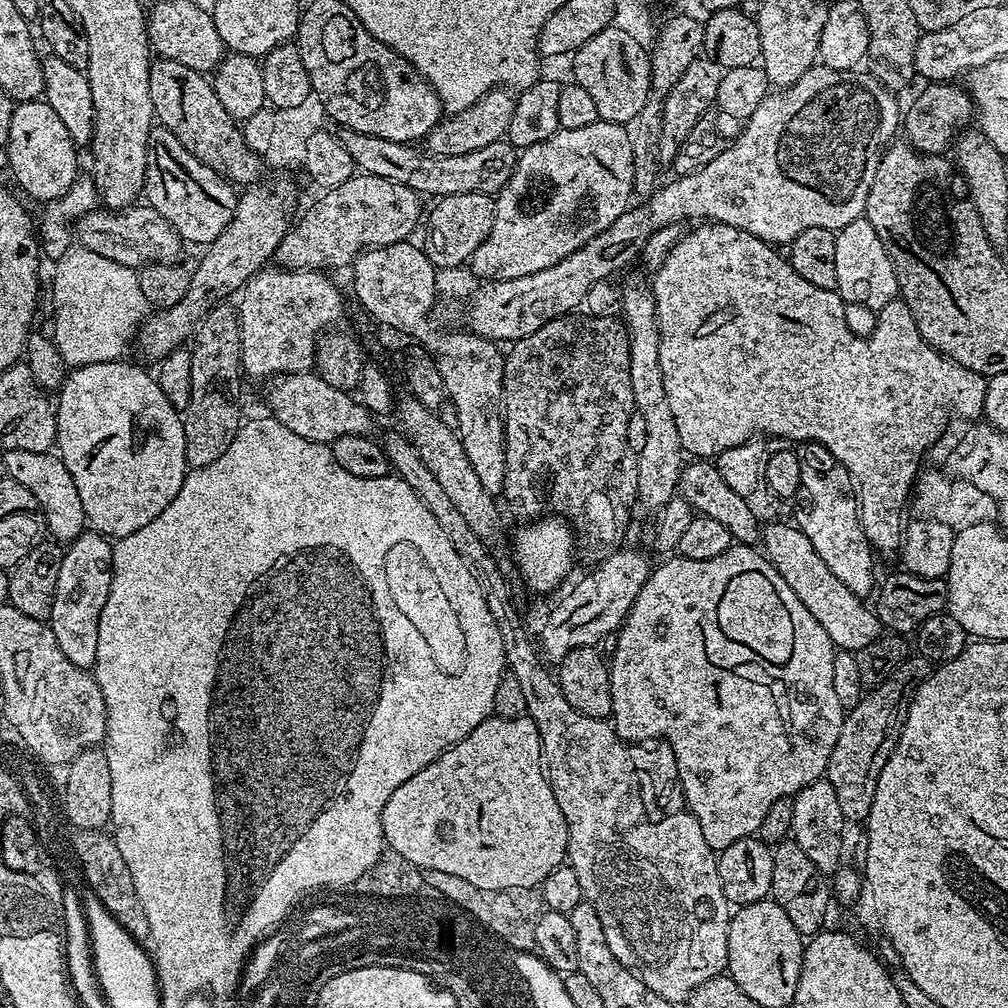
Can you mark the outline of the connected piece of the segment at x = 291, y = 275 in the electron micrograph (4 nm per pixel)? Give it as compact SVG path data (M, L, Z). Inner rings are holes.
M277 266L265 267L264 271L256 273L242 289L242 295L239 297L238 315L240 317L240 363L243 371L252 376L264 376L271 378L273 376L285 376L285 374L294 374L295 372L306 372L313 367L316 358L316 341L320 339L325 330L331 329L340 320L340 315L344 312L344 300L340 297L340 288L328 276L320 270L309 269L288 269Z

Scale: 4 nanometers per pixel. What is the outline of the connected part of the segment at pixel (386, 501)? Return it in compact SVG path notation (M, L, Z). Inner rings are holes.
M263 414L257 420L245 419L240 425L238 434L230 446L226 446L226 454L210 462L210 466L198 466L191 469L184 476L182 490L174 494L174 502L154 518L154 522L146 522L142 530L134 530L134 534L126 534L119 537L112 544L112 581L110 582L110 594L106 598L106 606L102 606L102 618L98 620L98 658L94 675L98 686L102 690L102 698L106 702L106 718L108 719L108 734L106 737L106 751L110 762L110 802L112 803L112 819L110 821L110 832L114 837L118 850L122 850L122 858L126 858L126 867L130 870L130 878L134 878L134 890L138 890L138 899L142 901L142 910L146 910L146 919L150 921L151 940L172 940L170 958L154 958L156 970L156 982L158 988L168 988L168 1004L176 1004L184 992L192 992L192 988L232 988L236 980L236 972L240 972L240 960L245 954L250 953L256 947L256 943L267 932L272 922L278 918L274 912L280 912L280 902L290 902L290 894L294 890L304 888L308 884L326 882L324 876L360 876L368 864L376 856L384 852L382 842L382 810L389 801L390 793L398 790L402 782L410 782L418 770L426 770L430 762L434 762L446 750L450 750L460 741L460 737L470 734L474 726L482 726L482 722L493 715L494 694L498 689L500 679L506 673L504 662L504 643L502 634L498 634L498 622L494 622L494 614L486 607L486 598L482 598L482 590L478 590L478 582L470 570L466 570L466 562L462 562L461 556L454 548L452 542L442 532L436 518L418 498L418 495L407 485L407 482L395 474L389 474L380 478L354 478L354 474L346 474L338 462L334 462L332 449L329 445L310 442L310 438L301 438L294 434L294 430L286 430L282 422L278 422L271 414ZM408 544L414 546L426 559L427 571L433 583L442 593L444 598L449 599L453 607L454 618L462 622L464 628L465 649L470 658L469 668L463 673L447 673L436 665L436 660L430 654L430 646L414 630L410 618L394 606L394 598L388 596L386 584L386 562L387 552L394 546Z

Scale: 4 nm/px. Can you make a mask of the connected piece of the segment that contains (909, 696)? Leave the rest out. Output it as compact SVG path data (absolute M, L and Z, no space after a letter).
M919 654L909 655L908 659L902 661L894 670L894 674L886 678L886 682L865 691L856 708L847 709L838 742L834 742L834 754L830 754L826 773L830 786L834 786L838 807L842 809L845 821L867 821L870 806L874 806L878 774L882 774L882 766L886 766L894 750L918 686L927 676L932 675L933 671L933 665L926 657Z

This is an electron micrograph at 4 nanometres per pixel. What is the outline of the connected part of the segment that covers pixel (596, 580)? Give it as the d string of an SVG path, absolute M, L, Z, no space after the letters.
M623 548L609 551L603 557L605 560L593 572L586 573L549 614L539 640L543 655L549 661L552 659L552 662L558 662L566 658L570 650L599 645L599 640L606 639L608 635L609 639L624 623L628 611L634 606L642 586L648 580L650 563L646 553L636 548Z

